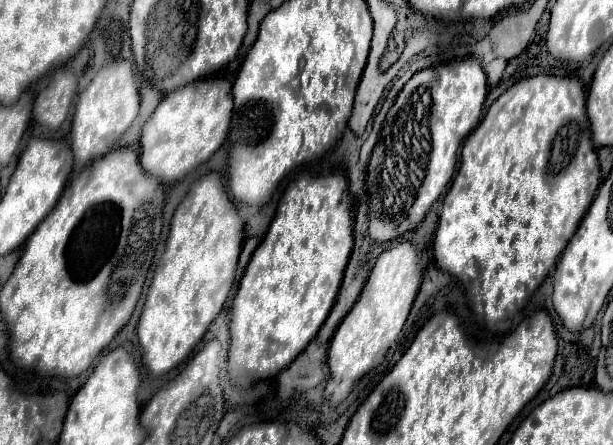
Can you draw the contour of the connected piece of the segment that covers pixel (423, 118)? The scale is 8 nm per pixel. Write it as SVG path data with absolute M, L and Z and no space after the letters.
M477 57L423 69L405 83L385 117L381 139L367 165L369 235L373 241L391 241L423 223L429 207L455 173L461 143L481 121L485 95L487 75Z

